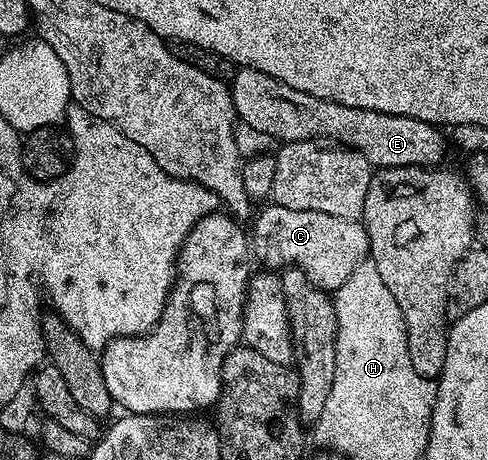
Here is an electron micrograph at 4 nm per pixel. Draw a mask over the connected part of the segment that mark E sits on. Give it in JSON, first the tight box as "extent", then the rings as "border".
{"extent":[230,68,444,167],"border":[[[237,68],[230,82],[232,102],[237,118],[243,124],[262,131],[277,142],[319,141],[321,139],[344,145],[354,153],[361,153],[373,167],[436,167],[444,157],[444,137],[429,121],[406,115],[390,115],[362,107],[346,107],[306,91],[294,91],[278,79],[257,69]]]}

